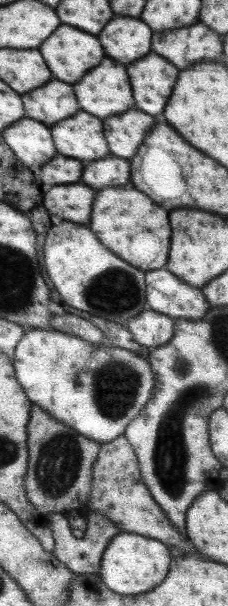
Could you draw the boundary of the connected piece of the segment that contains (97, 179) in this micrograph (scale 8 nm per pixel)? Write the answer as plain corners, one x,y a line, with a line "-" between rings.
115,156
103,158
87,166
87,174
83,174
83,182
87,186
95,186
97,190
111,186
125,186
131,182
129,168
131,164
123,158
115,158

